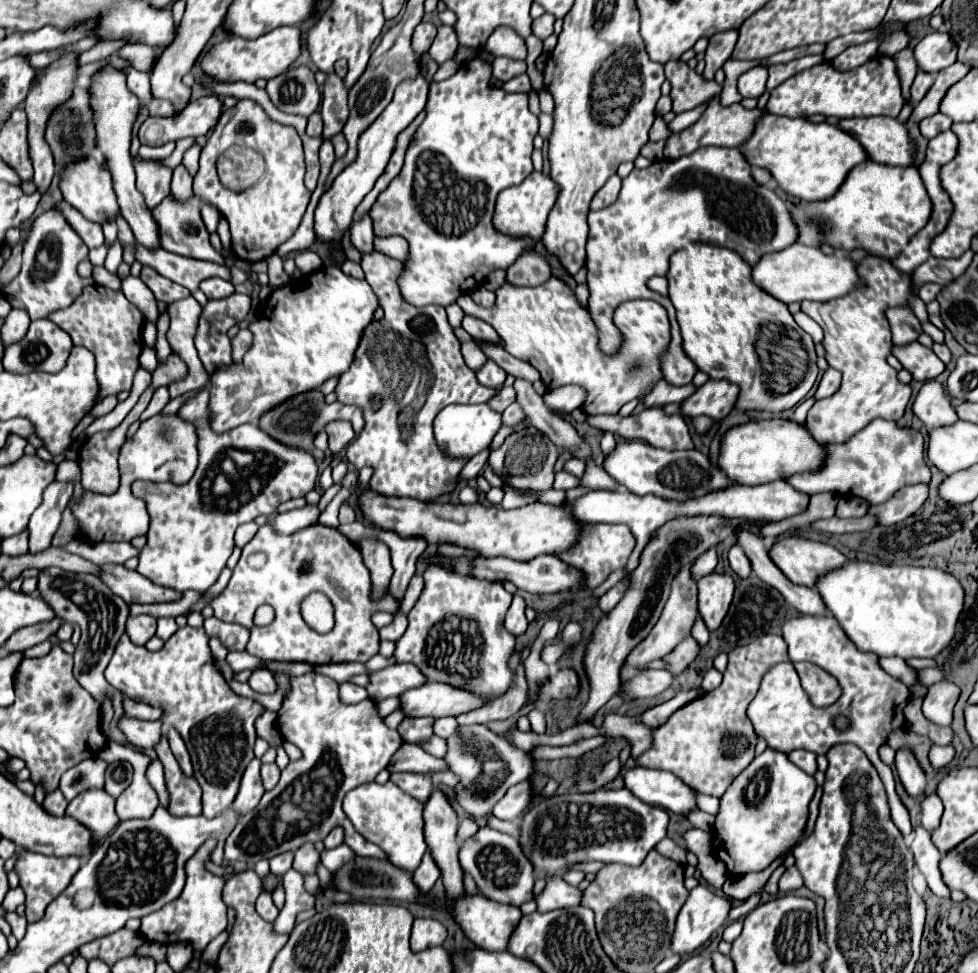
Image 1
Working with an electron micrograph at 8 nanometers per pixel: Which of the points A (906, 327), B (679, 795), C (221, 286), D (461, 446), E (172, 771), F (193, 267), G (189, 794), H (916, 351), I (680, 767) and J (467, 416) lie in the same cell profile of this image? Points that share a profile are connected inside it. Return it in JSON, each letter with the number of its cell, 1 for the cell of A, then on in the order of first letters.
{"A":1,"B":2,"C":3,"D":4,"E":5,"F":6,"G":5,"H":7,"I":8,"J":4}

